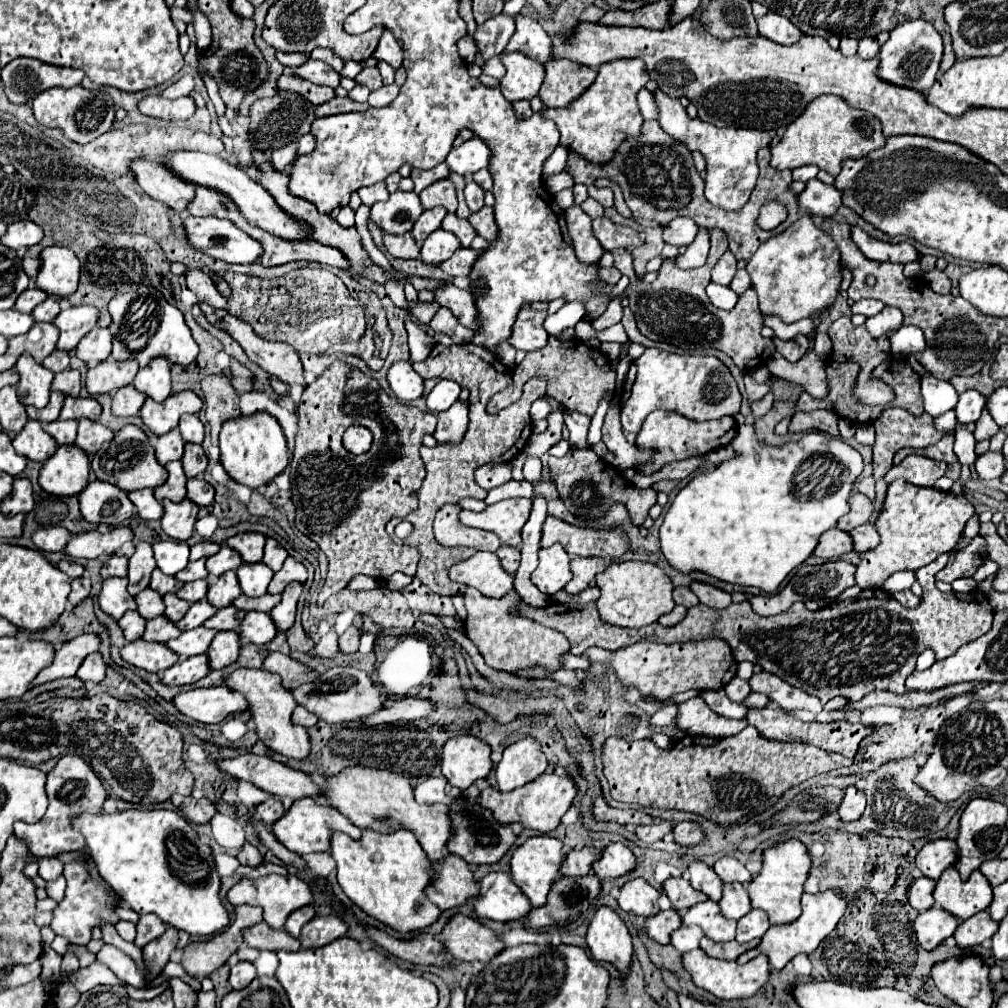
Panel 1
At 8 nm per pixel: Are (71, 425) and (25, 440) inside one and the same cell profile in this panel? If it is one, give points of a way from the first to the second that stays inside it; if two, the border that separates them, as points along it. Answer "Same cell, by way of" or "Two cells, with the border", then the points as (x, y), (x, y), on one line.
Two cells, with the border (43, 423), (43, 428), (49, 434), (51, 434), (53, 438), (55, 438), (58, 445)

